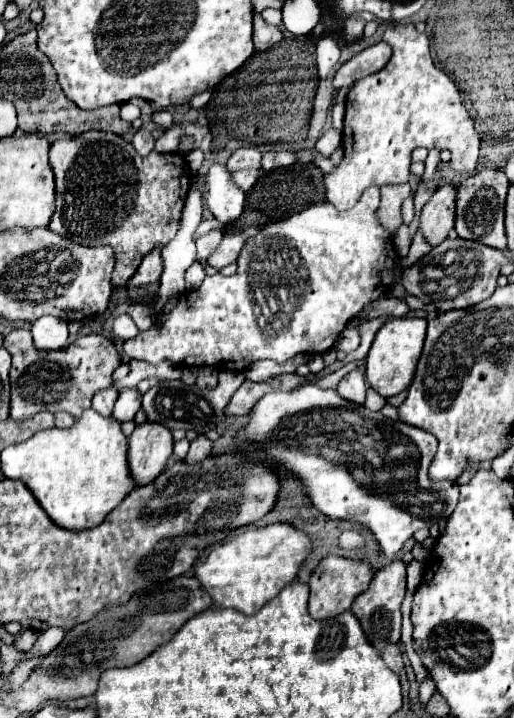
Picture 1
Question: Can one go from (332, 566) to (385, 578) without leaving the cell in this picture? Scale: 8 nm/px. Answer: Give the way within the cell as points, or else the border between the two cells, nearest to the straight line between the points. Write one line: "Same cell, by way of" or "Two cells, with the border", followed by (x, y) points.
Two cells, with the border (350, 610), (356, 597), (367, 591), (374, 574)

